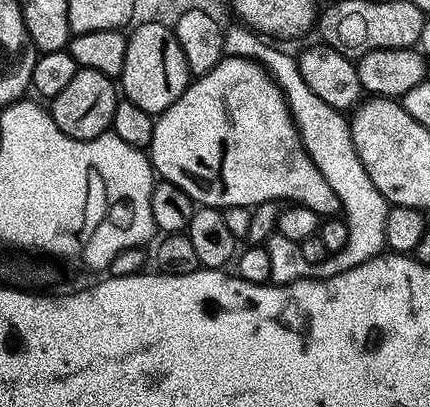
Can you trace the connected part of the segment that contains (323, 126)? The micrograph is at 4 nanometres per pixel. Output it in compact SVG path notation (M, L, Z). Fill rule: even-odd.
M284 54L281 58L263 59L262 65L284 93L302 144L310 160L314 160L314 168L318 168L318 172L326 176L326 184L334 188L334 196L338 196L340 201L342 217L350 228L350 240L346 240L342 252L329 254L326 260L322 260L322 264L307 267L307 277L326 280L330 276L342 276L342 272L350 272L350 268L358 268L358 264L366 264L366 260L385 253L386 216L390 203L384 199L382 192L378 192L378 188L374 188L374 180L370 180L366 168L362 168L362 160L358 160L349 119L341 111L330 108L326 100L318 100L318 96L310 92L306 80L302 80L296 58Z

